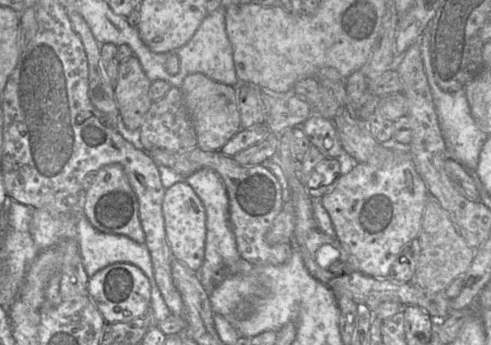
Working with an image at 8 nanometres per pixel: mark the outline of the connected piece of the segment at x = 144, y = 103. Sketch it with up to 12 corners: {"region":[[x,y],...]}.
{"region":[[136,56],[119,64],[114,94],[120,118],[138,130],[152,104]]}

